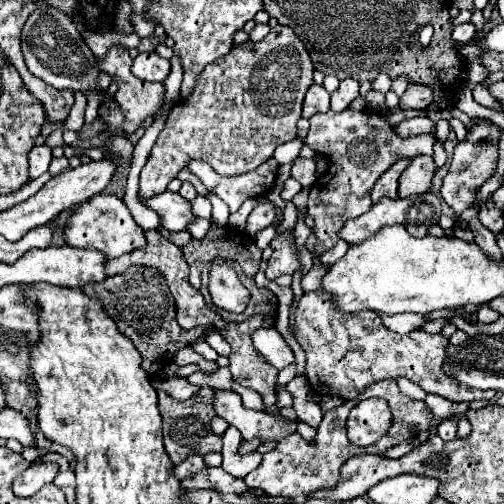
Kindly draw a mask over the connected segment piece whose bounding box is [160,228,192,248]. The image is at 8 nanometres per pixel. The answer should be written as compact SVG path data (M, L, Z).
M160 228L160 232L164 234L164 238L168 238L172 244L176 244L176 246L184 246L184 244L188 244L190 240L192 240L192 236L190 236L190 232L168 232L166 228Z

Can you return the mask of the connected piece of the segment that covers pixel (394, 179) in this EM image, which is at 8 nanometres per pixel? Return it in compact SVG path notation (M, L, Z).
M404 158L404 160L398 160L396 164L392 164L392 168L388 168L388 172L384 172L384 176L380 176L372 188L372 202L378 202L380 198L396 198L398 192L398 178L402 174L402 170L410 164L412 160L410 158Z

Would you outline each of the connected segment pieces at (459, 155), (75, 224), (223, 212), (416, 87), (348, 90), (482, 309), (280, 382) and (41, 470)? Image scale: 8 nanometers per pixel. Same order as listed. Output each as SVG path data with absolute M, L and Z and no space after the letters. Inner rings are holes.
M472 118L472 128L468 130L466 140L456 144L450 170L448 170L446 178L442 180L442 190L440 190L442 198L446 200L446 204L456 214L462 214L466 208L470 208L474 204L478 188L488 178L492 178L492 174L496 172L496 166L498 166L498 140L500 140L500 136L502 136L502 128L496 126L494 122L490 122L486 118Z
M96 194L74 210L66 226L66 242L76 248L90 248L104 252L106 258L118 258L126 252L148 246L144 230L136 224L128 206L118 196L108 196L108 194Z
M200 181L200 195L208 198L212 204L212 219L214 222L220 226L228 225L228 220L230 216L230 211L228 206L216 196L213 192L208 191L208 189Z
M410 82L404 96L400 98L400 108L402 110L422 110L422 108L430 106L432 100L434 100L434 94L432 94L430 86Z
M342 80L338 90L332 92L332 110L334 112L342 112L346 110L356 98L358 98L358 82L356 80Z
M489 303L481 305L477 311L478 321L483 324L489 324L499 319L500 314L490 309Z
M293 363L290 366L279 370L276 384L276 393L278 393L280 387L285 386L290 380L295 378L296 374L296 363Z
M32 464L20 478L14 480L14 494L16 496L32 496L36 494L44 484L52 482L58 474L58 464Z

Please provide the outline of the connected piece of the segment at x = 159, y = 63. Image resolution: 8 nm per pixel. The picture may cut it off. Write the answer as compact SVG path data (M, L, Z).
M142 52L132 62L132 74L146 82L164 82L170 72L170 62L156 52Z

